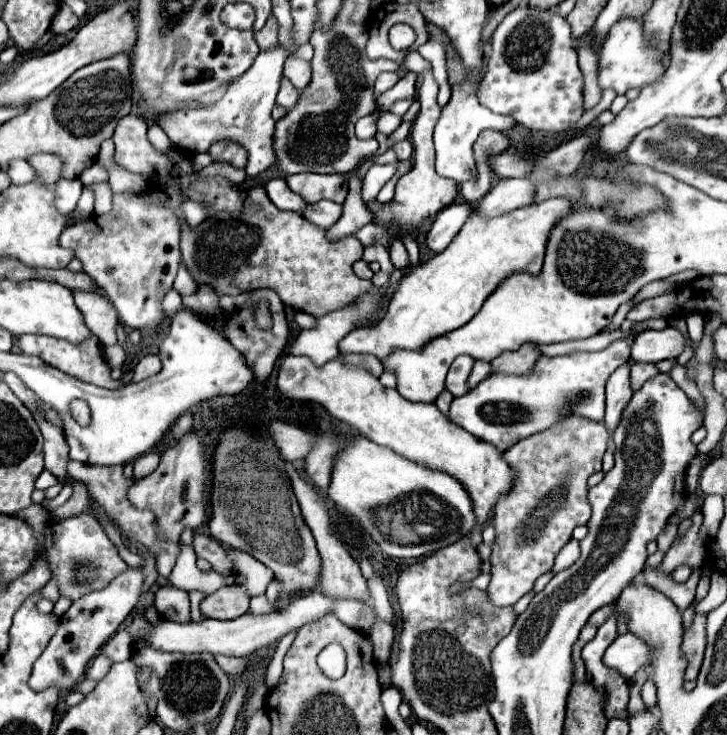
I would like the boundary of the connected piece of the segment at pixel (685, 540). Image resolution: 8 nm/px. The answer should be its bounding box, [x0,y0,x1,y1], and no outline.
[660,511,706,573]

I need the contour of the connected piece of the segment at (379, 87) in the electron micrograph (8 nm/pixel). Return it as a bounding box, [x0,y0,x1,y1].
[376,71,400,97]

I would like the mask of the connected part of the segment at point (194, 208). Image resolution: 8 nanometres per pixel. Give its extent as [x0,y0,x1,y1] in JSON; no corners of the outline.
[181,201,207,228]

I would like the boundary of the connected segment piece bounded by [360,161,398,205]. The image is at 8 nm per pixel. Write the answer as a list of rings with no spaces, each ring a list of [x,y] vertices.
[[[398,161],[388,163],[388,165],[374,165],[374,167],[370,167],[370,171],[366,173],[366,177],[362,181],[362,191],[360,191],[362,201],[366,205],[376,201],[378,191],[392,179],[392,175],[396,173],[396,169],[398,169]]]

